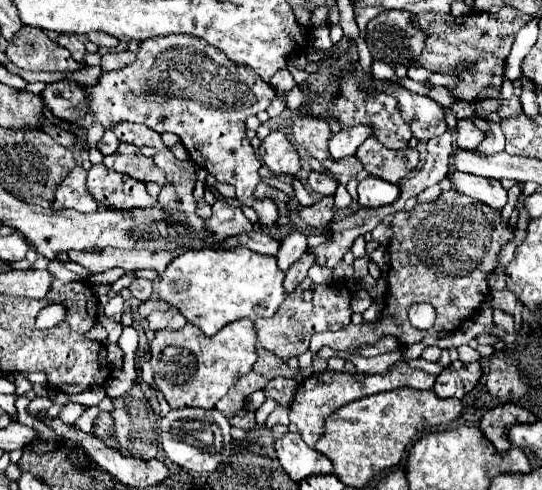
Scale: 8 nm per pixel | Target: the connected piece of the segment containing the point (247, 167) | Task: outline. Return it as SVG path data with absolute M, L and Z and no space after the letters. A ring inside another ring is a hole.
M184 34L146 40L132 64L122 70L102 72L94 86L58 80L46 84L40 96L54 118L76 128L88 130L94 122L100 122L104 130L110 130L120 122L140 122L154 132L174 132L200 168L206 168L218 182L236 188L236 200L252 206L262 226L276 226L278 208L274 200L254 196L262 162L246 138L246 118L266 110L276 92L256 72L236 66L208 42Z

